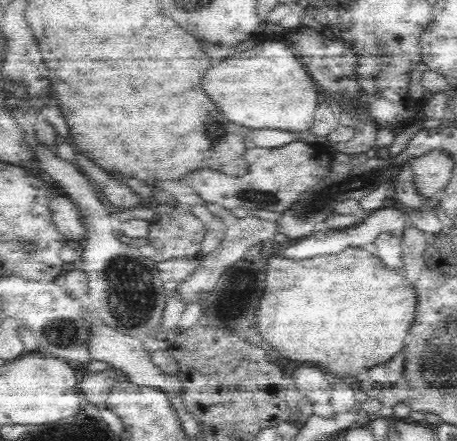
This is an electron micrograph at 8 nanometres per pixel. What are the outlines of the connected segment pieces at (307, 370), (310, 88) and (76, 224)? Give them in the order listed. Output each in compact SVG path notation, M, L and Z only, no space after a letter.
M300 362L300 366L296 366L294 374L291 379L292 384L296 385L298 390L306 390L311 404L314 404L314 414L330 418L334 416L334 411L330 407L330 386L332 382L326 380L326 371L316 364L308 364L307 362Z
M262 42L250 50L244 50L238 58L228 58L228 60L220 62L218 66L214 66L206 72L202 86L228 122L246 126L246 128L256 128L256 130L258 128L278 128L278 130L284 130L294 135L309 131L310 124L312 124L323 98L323 92L318 92L321 89L314 84L310 73L304 68L304 64L280 42Z
M65 195L49 199L52 220L62 235L71 241L85 239L85 224L78 207Z

